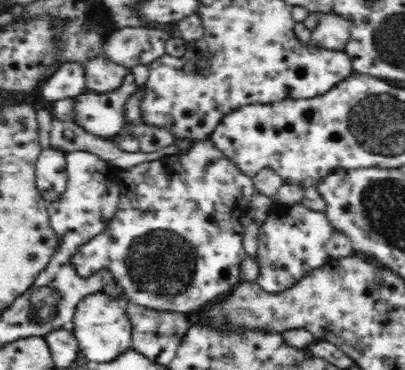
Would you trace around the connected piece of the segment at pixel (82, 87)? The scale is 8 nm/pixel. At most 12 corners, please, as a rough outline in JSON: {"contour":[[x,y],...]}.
{"contour":[[61,63],[40,88],[56,102],[88,92],[85,66]]}

